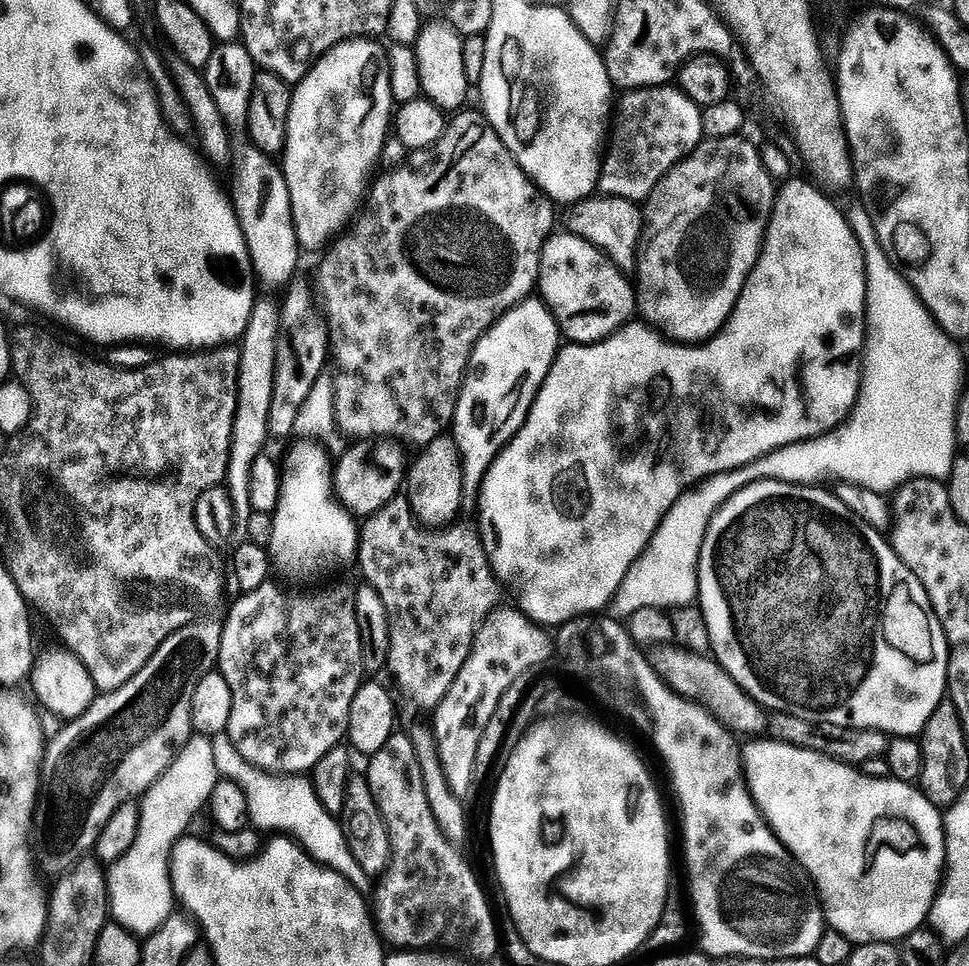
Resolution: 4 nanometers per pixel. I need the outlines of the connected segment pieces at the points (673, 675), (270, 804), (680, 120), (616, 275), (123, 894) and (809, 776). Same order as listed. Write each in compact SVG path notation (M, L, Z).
M677 644L657 645L649 653L649 664L657 676L683 698L697 702L716 717L727 730L735 735L761 735L767 729L767 713L755 699L748 696L734 682L715 659L694 653Z
M227 734L215 737L212 744L219 775L242 786L242 794L246 794L251 827L261 833L283 834L295 840L313 860L342 874L359 892L369 891L370 878L366 870L362 870L362 866L354 862L354 854L350 854L350 846L344 837L343 823L328 813L322 802L318 802L318 794L307 775L281 776L274 772L263 772L261 768L246 762L242 754L238 754L234 742Z
M665 86L663 88L634 88L623 93L624 96L619 97L618 103L614 108L614 123L610 128L610 143L607 145L606 151L602 156L600 166L600 182L599 191L606 196L617 196L618 198L626 198L627 200L635 200L637 202L647 201L648 195L658 186L658 182L662 182L664 175L672 169L675 164L680 164L690 153L699 146L701 140L705 139L704 127L702 126L703 111L697 104L692 101L687 94L681 92L679 87Z
M560 231L549 236L540 255L539 299L547 304L565 341L599 344L637 315L633 281L590 242L570 231Z
M130 846L130 850L107 869L108 898L110 901L110 916L115 923L140 938L147 938L156 932L166 922L166 918L173 915L174 893L172 891L172 873L170 871L170 856L144 856L144 848Z
M756 738L753 744L744 744L742 759L744 762L744 775L748 781L748 791L751 792L760 815L768 821L775 835L788 847L788 853L808 873L818 895L820 903L824 906L824 919L827 927L833 932L850 938L854 946L874 943L902 942L910 934L925 927L932 915L932 904L935 903L942 889L942 881L946 876L947 842L944 836L945 817L941 809L935 808L924 797L919 787L903 784L891 778L879 780L876 776L867 776L867 771L851 764L843 764L837 760L826 758L817 752L802 750L798 746L783 744L771 738Z

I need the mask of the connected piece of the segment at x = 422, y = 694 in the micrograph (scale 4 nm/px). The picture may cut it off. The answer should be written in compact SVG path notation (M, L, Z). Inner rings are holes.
M397 494L392 500L386 502L380 510L372 516L367 517L359 525L358 531L360 534L360 542L358 545L358 565L360 564L360 572L365 576L363 579L366 581L366 584L373 587L381 595L382 602L386 606L386 614L389 618L389 656L387 671L389 673L392 672L397 682L400 683L401 688L418 707L435 710L442 702L442 698L446 698L446 690L450 690L450 686L454 686L454 678L458 678L458 670L462 670L462 666L466 666L466 658L470 658L470 650L472 649L476 632L484 625L485 618L501 603L500 592L502 593L502 585L492 572L492 561L482 546L480 533L476 530L472 530L472 532L423 530L417 524L416 518L412 514L412 507L408 504L408 497L404 494Z

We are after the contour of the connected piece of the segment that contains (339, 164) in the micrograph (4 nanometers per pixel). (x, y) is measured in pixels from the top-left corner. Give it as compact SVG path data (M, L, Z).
M375 39L347 40L334 46L312 65L306 78L295 85L282 169L289 186L297 242L305 253L323 253L357 219L370 191L372 171L384 152L384 139L388 132L390 136L393 120L388 48Z

